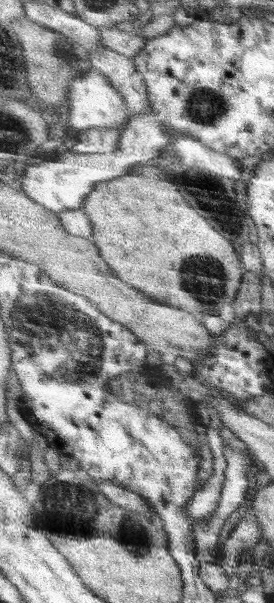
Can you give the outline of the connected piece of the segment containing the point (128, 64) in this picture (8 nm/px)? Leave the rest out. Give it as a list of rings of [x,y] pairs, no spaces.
[[[109,47],[94,51],[91,58],[94,66],[98,66],[114,88],[125,97],[131,113],[151,114],[149,89],[135,59]]]

